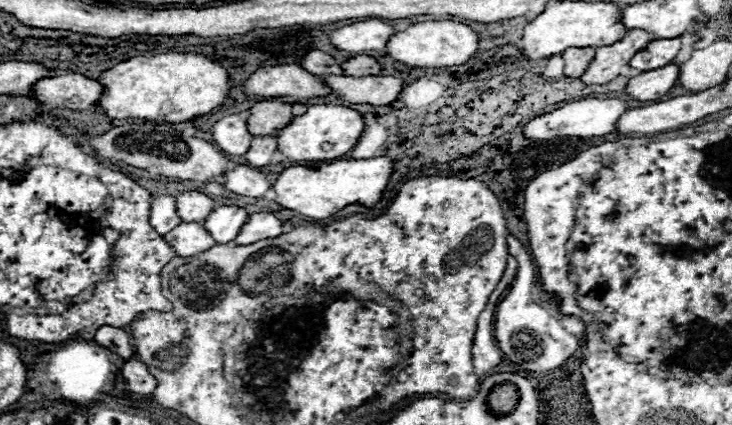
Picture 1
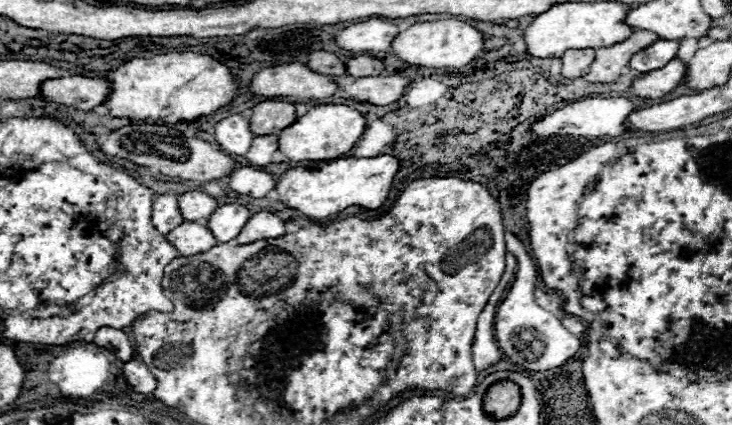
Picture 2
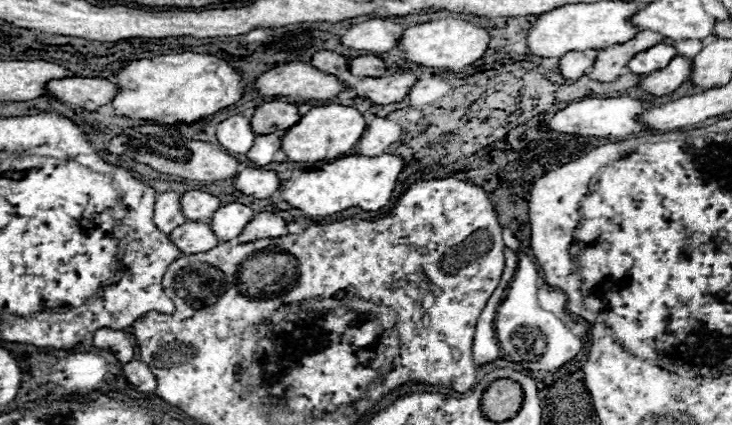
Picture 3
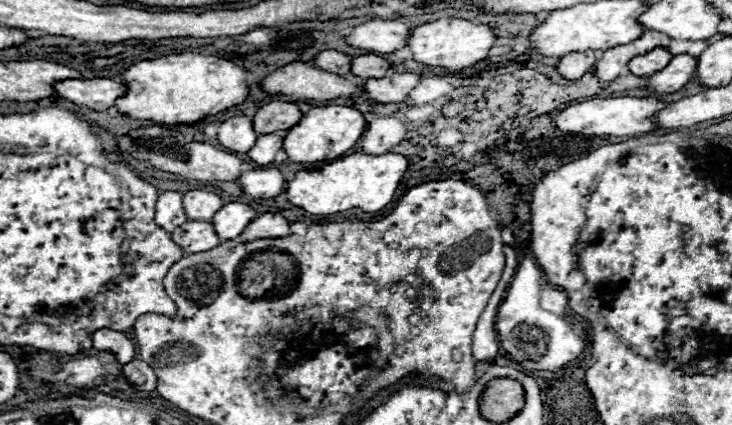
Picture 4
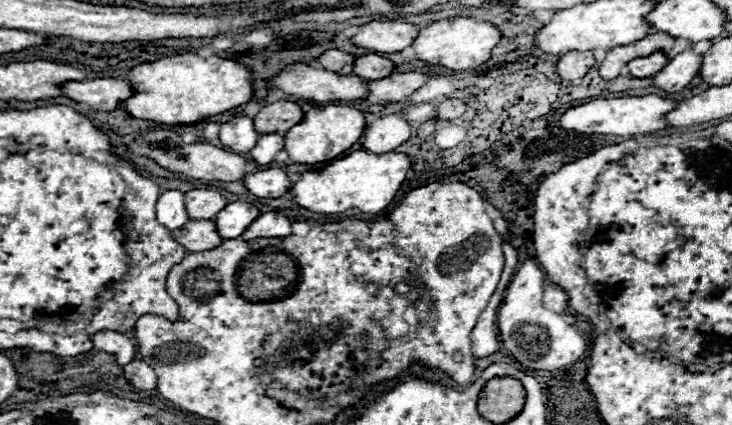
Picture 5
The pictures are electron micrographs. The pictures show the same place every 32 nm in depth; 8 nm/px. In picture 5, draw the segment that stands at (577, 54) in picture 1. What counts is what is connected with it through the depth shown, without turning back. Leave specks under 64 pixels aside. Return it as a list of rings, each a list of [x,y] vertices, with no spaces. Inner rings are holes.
[[[586,50],[586,52],[568,52],[564,56],[560,56],[556,68],[558,68],[558,74],[564,78],[564,80],[576,80],[576,78],[582,78],[590,68],[594,66],[594,54],[592,50]]]

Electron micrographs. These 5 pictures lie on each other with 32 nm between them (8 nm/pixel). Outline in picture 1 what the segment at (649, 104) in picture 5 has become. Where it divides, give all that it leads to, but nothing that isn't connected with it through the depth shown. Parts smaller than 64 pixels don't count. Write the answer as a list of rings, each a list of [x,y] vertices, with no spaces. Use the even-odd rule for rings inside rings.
[[[586,98],[586,100],[580,100],[580,102],[566,104],[566,106],[554,110],[550,114],[542,114],[542,116],[532,118],[524,126],[522,134],[530,140],[550,140],[550,138],[556,138],[556,136],[604,136],[604,134],[614,132],[614,124],[626,108],[628,108],[626,102],[622,102],[618,98],[612,98],[612,100]]]

